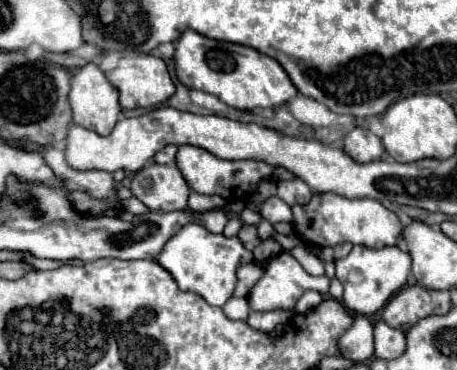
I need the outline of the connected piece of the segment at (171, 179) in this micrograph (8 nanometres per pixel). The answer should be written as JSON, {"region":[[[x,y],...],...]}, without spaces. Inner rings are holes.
{"region":[[[149,163],[131,181],[133,195],[153,211],[187,209],[189,185],[175,163]]]}

